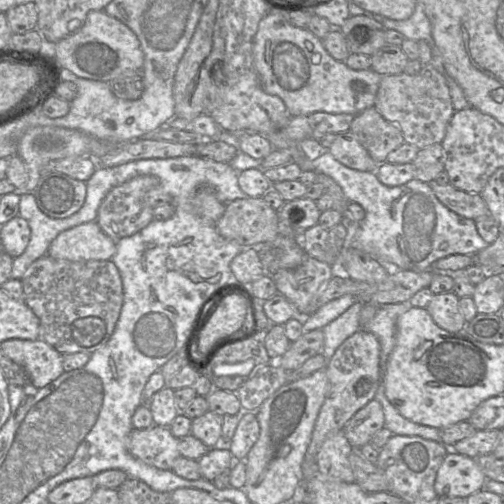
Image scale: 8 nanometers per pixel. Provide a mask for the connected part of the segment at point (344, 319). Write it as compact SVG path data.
M361 302L354 303L345 312L322 328L324 332L322 354L327 360L333 356L336 349L348 337L361 329L359 316L362 306L363 303Z

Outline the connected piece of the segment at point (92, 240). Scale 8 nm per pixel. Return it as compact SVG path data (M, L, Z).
M92 221L61 232L52 241L47 255L68 261L105 261L112 259L116 244Z

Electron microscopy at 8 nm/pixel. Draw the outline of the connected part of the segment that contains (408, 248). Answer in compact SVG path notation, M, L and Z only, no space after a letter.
M328 151L312 161L314 171L332 178L343 190L349 202L360 204L365 217L358 223L348 224L349 245L369 253L382 263L389 273L396 270L425 271L438 259L453 254L475 255L489 245L479 235L475 221L451 211L435 196L428 183L416 178L400 186L387 186L379 181L375 172L364 172L348 168L337 161Z

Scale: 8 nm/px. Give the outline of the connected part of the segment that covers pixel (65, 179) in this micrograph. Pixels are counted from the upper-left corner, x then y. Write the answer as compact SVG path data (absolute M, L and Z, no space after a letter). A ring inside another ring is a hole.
M54 170L41 175L32 193L39 209L47 216L67 218L83 206L86 183Z

